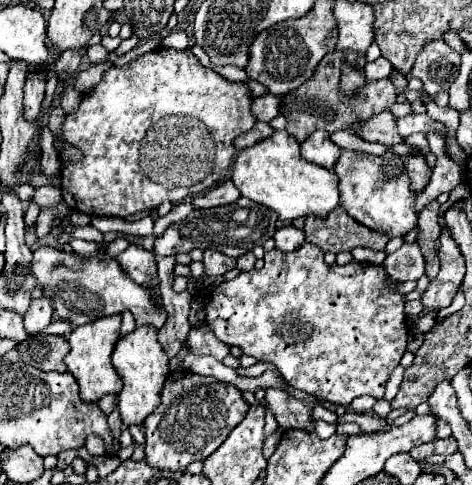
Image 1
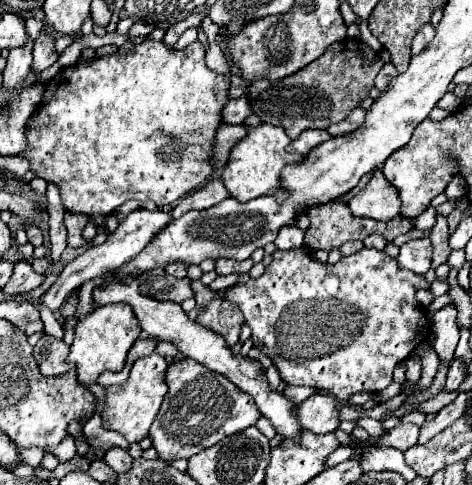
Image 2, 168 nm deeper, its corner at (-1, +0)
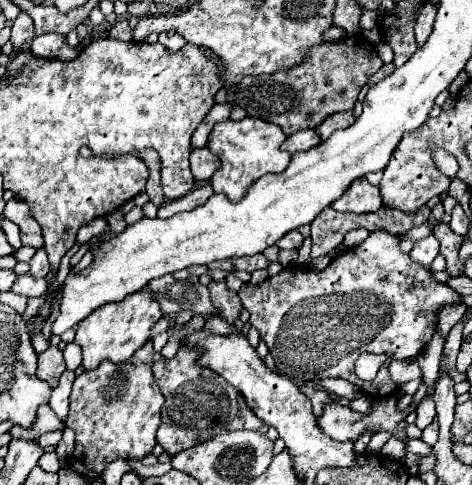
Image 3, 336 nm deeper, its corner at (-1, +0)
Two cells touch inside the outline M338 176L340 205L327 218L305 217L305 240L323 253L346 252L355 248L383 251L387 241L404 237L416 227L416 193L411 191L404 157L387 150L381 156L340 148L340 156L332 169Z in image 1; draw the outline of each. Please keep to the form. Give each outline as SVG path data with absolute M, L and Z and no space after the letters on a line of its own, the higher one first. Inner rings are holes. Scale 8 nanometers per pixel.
M340 148L340 156L332 169L338 176L340 205L358 224L367 226L389 239L404 237L416 227L416 193L411 191L404 157L387 150L381 156Z
M341 205L336 206L327 218L308 216L304 219L305 240L321 248L323 253L337 255L358 247L383 251L390 240L388 236L379 235L367 226L358 224Z

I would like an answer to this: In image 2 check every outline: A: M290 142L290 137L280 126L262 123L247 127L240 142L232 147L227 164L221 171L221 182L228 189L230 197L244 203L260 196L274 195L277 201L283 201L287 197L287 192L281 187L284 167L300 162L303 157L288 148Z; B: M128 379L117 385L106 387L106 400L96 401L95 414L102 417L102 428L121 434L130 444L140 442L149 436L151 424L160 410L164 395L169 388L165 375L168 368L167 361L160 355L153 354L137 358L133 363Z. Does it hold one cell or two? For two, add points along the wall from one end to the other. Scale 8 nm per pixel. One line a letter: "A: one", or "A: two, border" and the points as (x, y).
A: one
B: one

